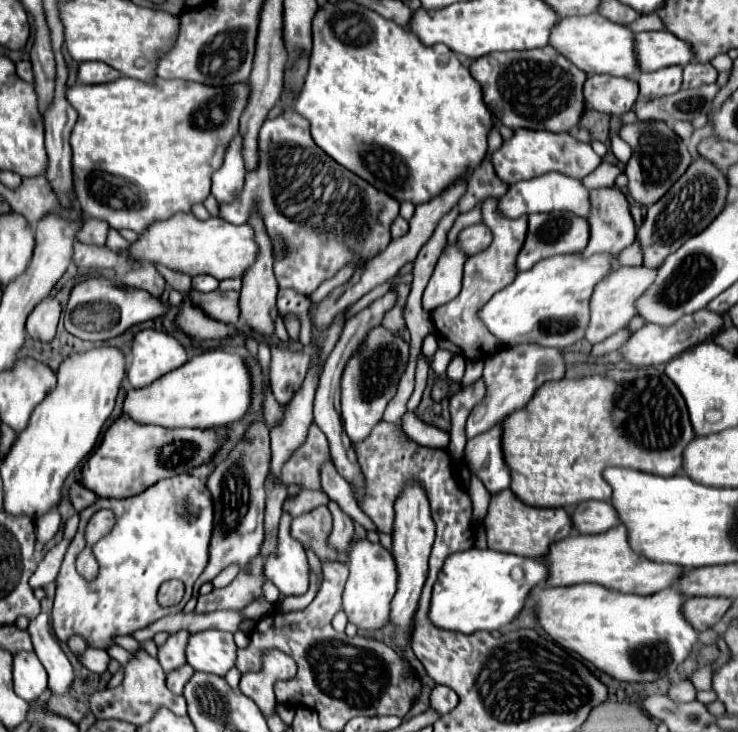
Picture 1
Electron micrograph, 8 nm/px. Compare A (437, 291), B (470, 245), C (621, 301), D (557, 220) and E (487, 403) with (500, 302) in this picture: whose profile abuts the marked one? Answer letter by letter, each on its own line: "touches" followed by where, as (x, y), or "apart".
A: apart
B: apart
C: touches (589, 301)
D: touches (548, 257)
E: touches (533, 343)

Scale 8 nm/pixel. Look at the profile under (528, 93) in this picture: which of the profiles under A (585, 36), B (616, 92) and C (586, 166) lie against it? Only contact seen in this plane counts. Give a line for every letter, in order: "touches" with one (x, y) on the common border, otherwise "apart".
A: touches (569, 60)
B: touches (583, 90)
C: touches (542, 129)

